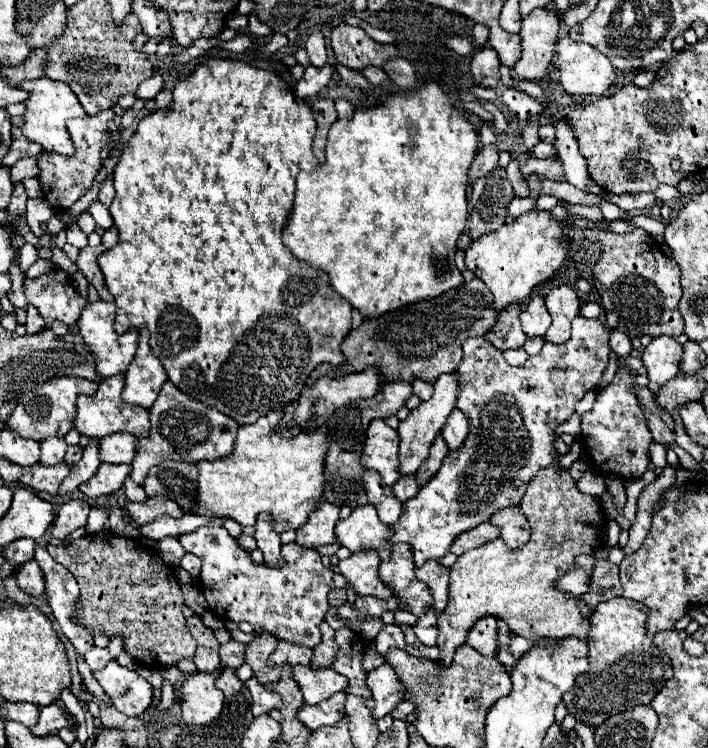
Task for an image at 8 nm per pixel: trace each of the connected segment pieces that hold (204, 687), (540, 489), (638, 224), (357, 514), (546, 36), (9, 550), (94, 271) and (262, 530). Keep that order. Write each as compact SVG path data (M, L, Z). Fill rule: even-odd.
M197 672L181 686L181 718L189 726L207 726L215 722L223 710L221 690L215 686L217 672Z
M551 464L549 468L537 472L537 476L527 484L521 510L531 524L531 540L523 548L513 552L511 548L505 548L503 540L491 540L481 548L461 554L451 568L449 604L437 620L437 646L441 650L439 660L445 666L453 658L455 648L465 642L469 628L481 616L499 616L509 624L513 634L529 640L565 636L587 640L591 622L581 614L579 602L593 612L599 602L621 596L619 568L613 562L595 556L595 552L603 546L603 540L587 542L587 528L595 530L597 534L601 534L605 528L605 512L601 502L597 496L583 494L567 470ZM579 554L591 554L595 558L595 568L591 572L589 592L585 592L581 600L575 600L575 596L569 596L569 592L561 592L557 588L557 580L563 576L563 572L573 568Z
M633 216L631 218L631 228L643 228L649 236L653 236L657 242L663 242L663 232L665 232L665 220L661 218L651 218L651 216Z
M373 504L355 508L347 520L339 520L335 534L341 546L349 548L351 552L375 548L379 550L381 560L389 560L391 556L393 544L389 544L389 536L393 536L393 530L387 524L381 524Z
M533 10L523 18L521 36L521 58L513 70L519 78L541 82L549 74L549 64L555 52L559 32L559 16L549 10Z
M19 538L19 540L13 540L9 546L5 546L5 558L19 566L31 560L33 552L35 552L35 540L31 538Z
M103 244L91 248L91 246L85 246L81 252L79 252L79 258L77 258L77 268L85 274L85 278L89 280L89 284L93 284L101 296L101 300L105 302L113 302L113 296L109 294L107 290L107 284L105 284L105 278L103 278L103 272L97 264L97 256L103 254L107 248Z
M261 512L261 516L257 516L255 538L257 538L259 550L265 556L265 564L279 566L281 564L281 538L277 532L273 532L273 518L267 512Z

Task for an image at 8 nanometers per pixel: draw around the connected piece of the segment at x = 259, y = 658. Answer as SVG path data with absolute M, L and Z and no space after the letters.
M261 632L257 636L257 640L247 644L247 648L245 648L245 662L253 668L253 674L261 684L279 680L281 670L267 666L267 658L275 646L277 646L277 638L271 636L269 632Z

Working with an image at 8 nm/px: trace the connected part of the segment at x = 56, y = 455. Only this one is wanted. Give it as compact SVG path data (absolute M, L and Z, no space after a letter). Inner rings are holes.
M51 436L51 438L47 438L47 440L41 442L41 462L43 464L51 464L53 466L57 462L63 462L65 452L67 452L65 438Z

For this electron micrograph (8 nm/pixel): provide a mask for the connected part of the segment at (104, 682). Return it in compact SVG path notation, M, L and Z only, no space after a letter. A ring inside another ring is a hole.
M111 660L103 670L95 672L95 678L111 704L127 716L141 716L153 700L153 686L137 672L117 664L117 660Z

